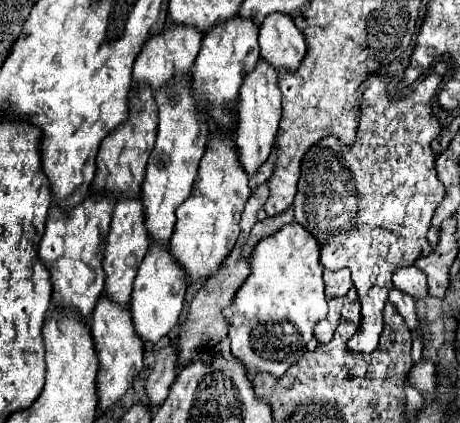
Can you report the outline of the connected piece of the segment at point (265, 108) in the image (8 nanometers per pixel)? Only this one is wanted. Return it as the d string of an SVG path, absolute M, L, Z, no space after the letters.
M259 61L255 71L247 75L247 83L243 83L243 91L239 97L239 127L235 131L237 133L235 147L239 163L247 173L247 177L253 177L259 171L259 167L267 161L275 143L279 121L281 121L281 91L277 85L277 71Z

